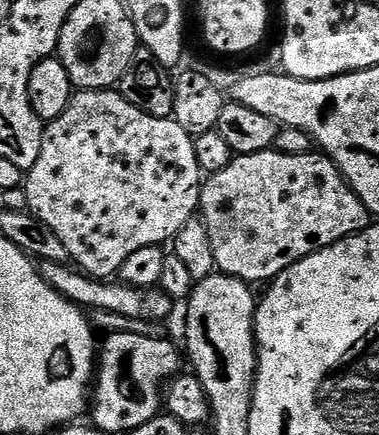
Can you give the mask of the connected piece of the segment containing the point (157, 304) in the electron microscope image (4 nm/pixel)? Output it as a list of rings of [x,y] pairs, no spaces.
[[[40,260],[39,270],[41,276],[67,301],[75,306],[93,311],[110,311],[113,315],[122,315],[125,319],[150,319],[157,323],[172,313],[175,307],[174,300],[169,299],[160,289],[141,291],[138,287],[129,287],[120,281],[106,281],[94,279],[92,275],[86,275],[80,270],[74,269],[69,263],[56,263],[55,261]]]

